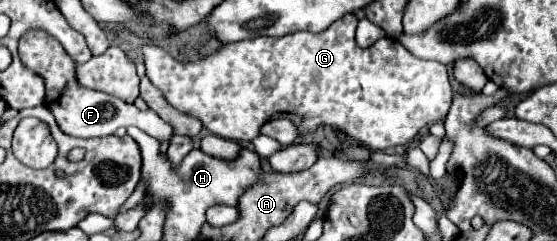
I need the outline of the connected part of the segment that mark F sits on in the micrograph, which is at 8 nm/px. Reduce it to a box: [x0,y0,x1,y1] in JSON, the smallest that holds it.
[18,31,172,141]

